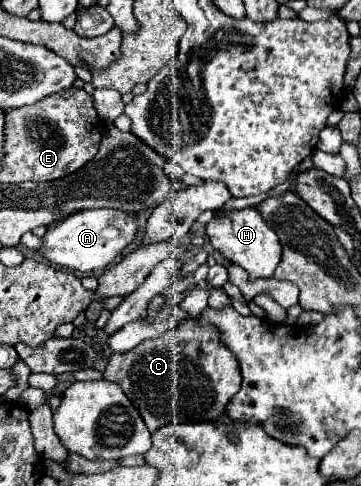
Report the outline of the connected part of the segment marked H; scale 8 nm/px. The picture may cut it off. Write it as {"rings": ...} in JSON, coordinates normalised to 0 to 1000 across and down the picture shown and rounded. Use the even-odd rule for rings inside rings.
{"rings":[[[679,426],[679,430],[645,430],[612,447],[590,447],[573,463],[568,463],[568,479],[590,504],[590,512],[601,512],[623,533],[634,533],[640,541],[668,545],[695,574],[717,574],[717,570],[751,570],[762,549],[778,537],[778,500],[773,488],[762,484],[756,471],[740,467],[740,459],[729,455],[723,438],[712,434],[712,426]]]}

